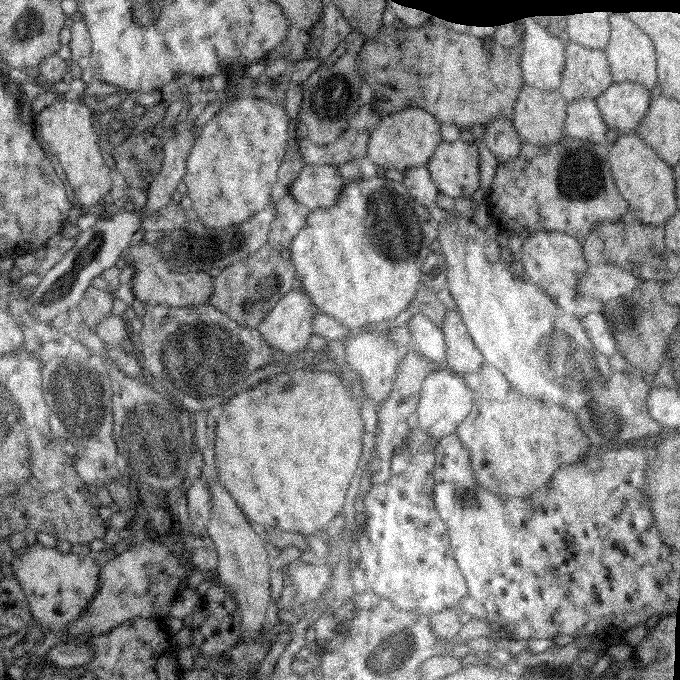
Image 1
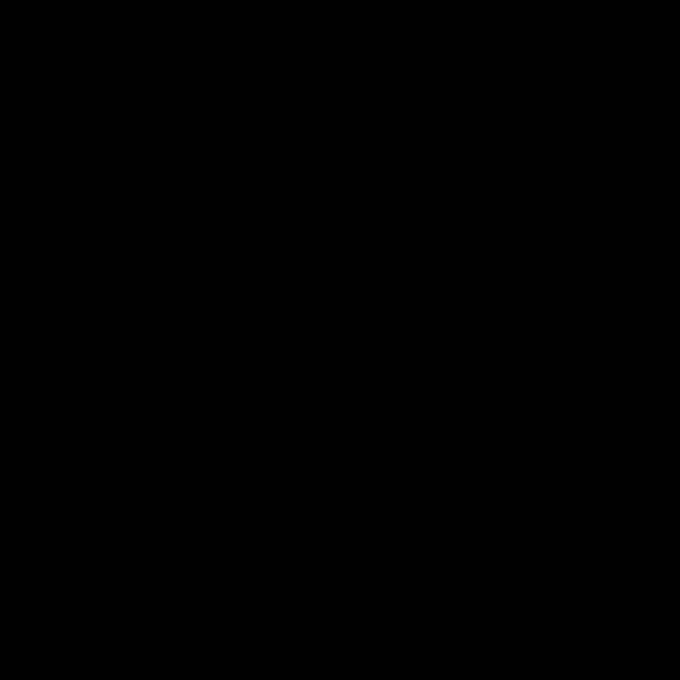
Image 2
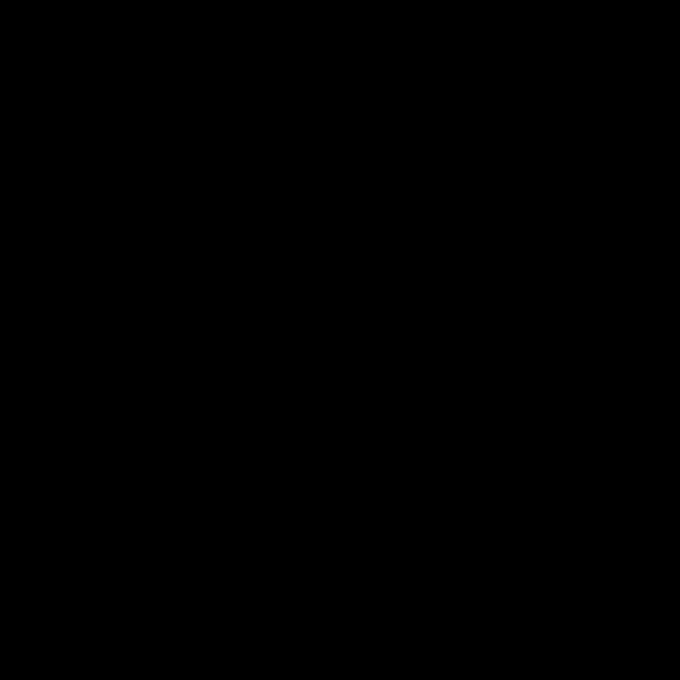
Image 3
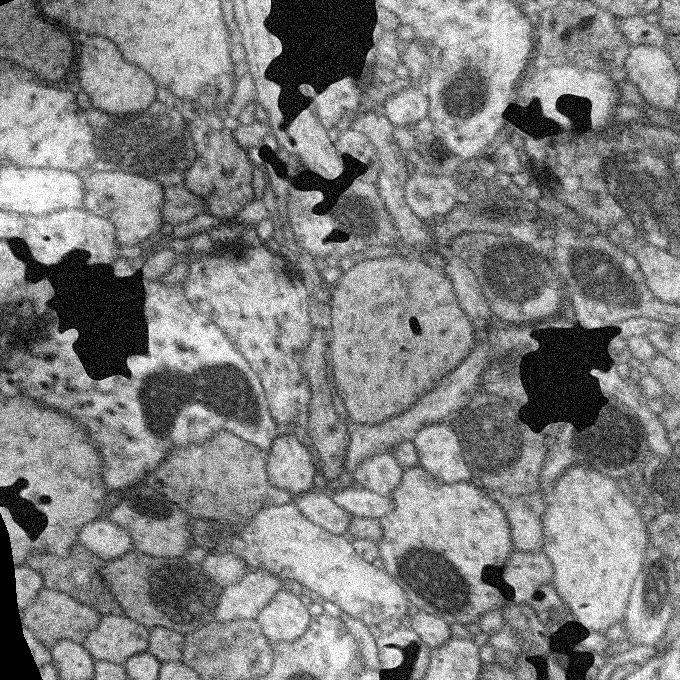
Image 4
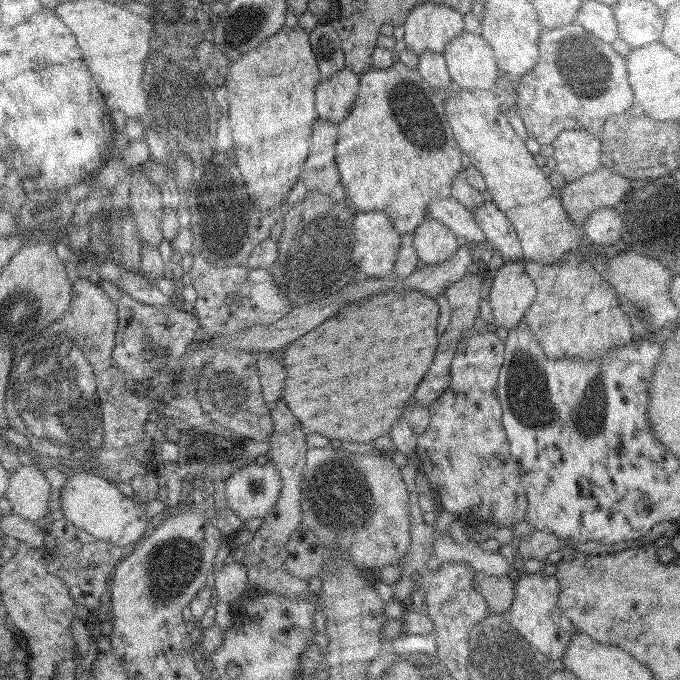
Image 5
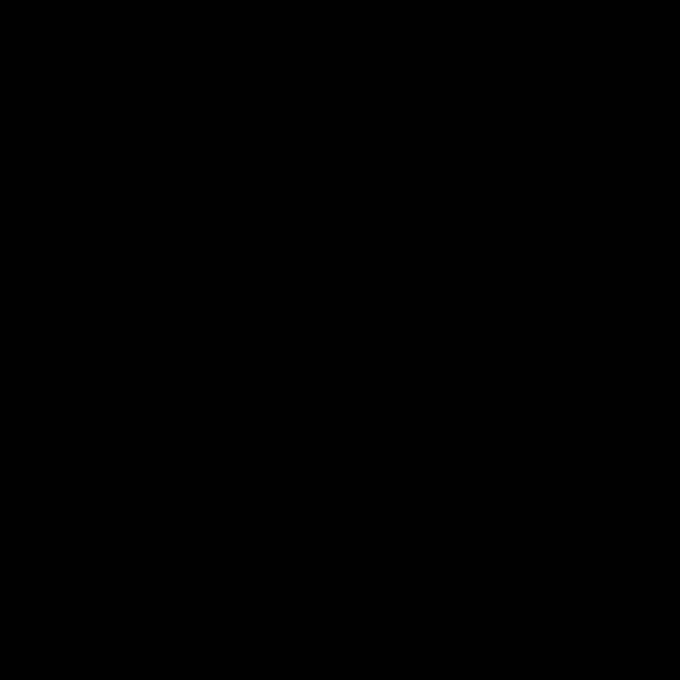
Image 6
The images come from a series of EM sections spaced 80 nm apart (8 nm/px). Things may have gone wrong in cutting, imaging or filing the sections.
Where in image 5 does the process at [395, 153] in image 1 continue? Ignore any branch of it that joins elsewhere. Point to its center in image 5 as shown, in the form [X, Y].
[429, 27]

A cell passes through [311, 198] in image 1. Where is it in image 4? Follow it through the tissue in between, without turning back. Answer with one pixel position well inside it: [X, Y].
[525, 572]

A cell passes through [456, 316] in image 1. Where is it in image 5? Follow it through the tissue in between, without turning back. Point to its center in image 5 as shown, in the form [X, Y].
[502, 233]

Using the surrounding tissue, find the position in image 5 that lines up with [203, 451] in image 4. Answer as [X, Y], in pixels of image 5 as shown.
[576, 354]

